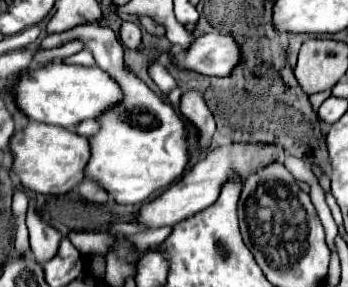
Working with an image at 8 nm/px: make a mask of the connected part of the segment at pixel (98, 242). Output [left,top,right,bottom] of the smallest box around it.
[68,231,116,255]

